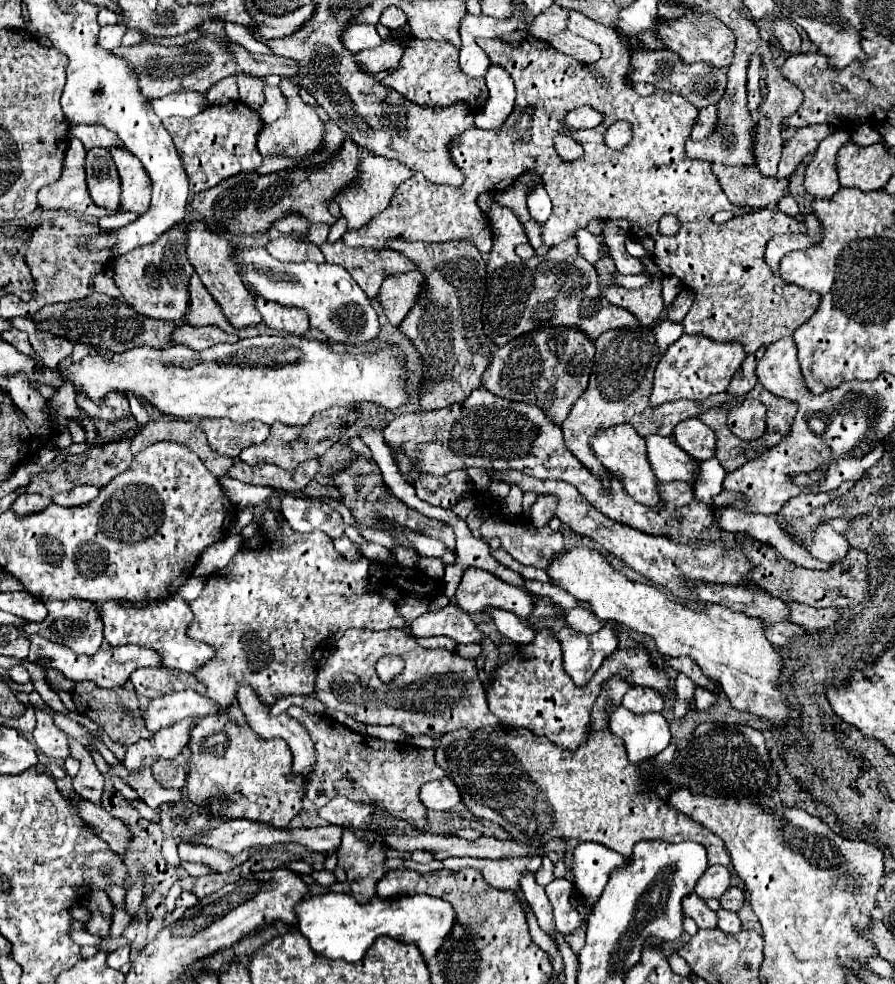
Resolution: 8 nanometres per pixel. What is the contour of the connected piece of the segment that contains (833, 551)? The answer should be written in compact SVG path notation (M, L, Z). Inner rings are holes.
M819 524L815 530L813 530L813 540L811 544L807 546L805 540L795 540L795 536L789 532L789 528L783 528L783 532L799 546L803 546L813 558L821 560L821 562L829 562L833 564L835 560L841 560L845 558L845 552L849 546L849 542L839 534L835 532L833 528L829 528L827 524Z

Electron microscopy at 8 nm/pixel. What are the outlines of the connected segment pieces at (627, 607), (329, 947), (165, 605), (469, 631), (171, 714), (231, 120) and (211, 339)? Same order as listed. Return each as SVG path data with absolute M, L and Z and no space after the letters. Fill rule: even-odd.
M589 546L555 552L545 572L553 586L563 588L575 600L589 604L591 612L599 620L615 620L639 634L651 636L661 654L689 654L701 666L705 676L719 682L733 708L749 710L773 722L789 718L791 710L777 688L781 656L765 638L761 620L753 620L719 604L687 608L685 604L673 602L655 586L631 582L627 576L617 572L599 550Z
M325 892L301 900L295 912L299 918L297 930L303 932L303 936L311 942L311 948L317 954L323 954L325 958L331 960L341 958L345 962L361 960L361 956L369 950L369 946L379 936L389 936L389 938L397 938L399 942L417 944L425 960L429 960L437 956L439 948L451 936L451 930L457 924L453 906L429 894L393 896L393 898L375 896L367 904L359 904L349 894Z
M171 596L169 600L163 600L163 602L155 602L155 604L131 604L131 602L125 602L121 604L121 600L105 600L99 608L101 612L101 618L105 622L105 640L111 644L111 646L123 646L123 644L137 644L137 646L143 646L143 648L151 648L155 650L159 656L161 656L161 664L169 670L179 670L179 672L195 672L201 664L205 664L209 658L213 658L213 648L209 648L207 644L201 644L201 642L195 642L191 640L189 636L185 636L189 624L191 624L191 618L193 618L193 612L189 608L189 604L185 604L185 600L181 600L181 596Z
M447 596L433 598L429 610L437 610L437 608L441 608L441 610L425 612L417 620L413 620L411 622L413 634L415 636L439 636L439 634L443 634L443 636L453 638L457 644L481 642L483 634L473 624L471 616L467 612L463 612L459 606L455 606L451 602L447 604L447 600L449 600Z
M175 692L175 694L165 694L161 698L149 700L145 710L141 712L141 720L151 732L159 732L159 728L165 728L169 724L175 724L177 720L183 720L187 716L209 716L219 712L217 706L197 694L197 692Z
M243 102L209 106L193 118L165 118L163 126L171 134L175 148L181 156L191 192L213 188L239 172L253 172L261 166L257 136L265 124L259 114L255 110L249 110Z
M189 324L177 326L171 336L169 336L175 344L183 344L189 346L193 350L205 350L209 346L215 346L219 342L237 342L239 338L233 334L227 334L223 330L217 330L213 326L205 326L205 328L193 328Z

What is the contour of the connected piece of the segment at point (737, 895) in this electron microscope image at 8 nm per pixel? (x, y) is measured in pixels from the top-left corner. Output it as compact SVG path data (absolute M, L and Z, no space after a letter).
M729 886L729 890L719 898L721 906L725 910L731 910L731 912L737 912L741 908L741 904L745 902L745 892L737 886Z

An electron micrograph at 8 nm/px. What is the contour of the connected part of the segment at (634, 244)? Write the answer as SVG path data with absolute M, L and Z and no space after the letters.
M629 236L629 238L625 240L625 248L627 248L627 252L629 252L631 256L635 256L635 258L641 258L641 256L647 254L645 248L641 246L641 242L639 242L637 238L633 238L633 236Z

